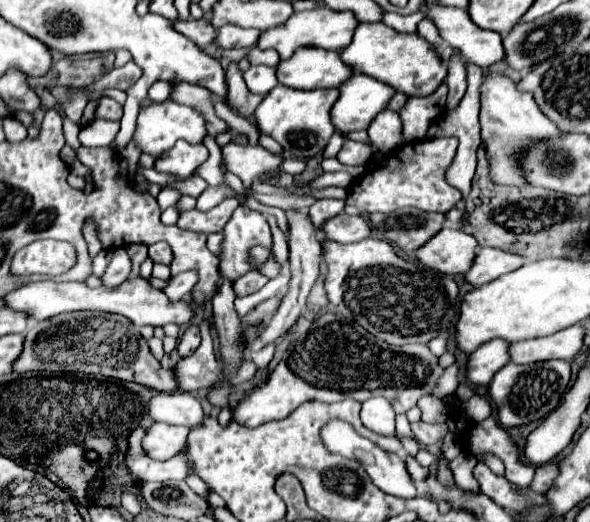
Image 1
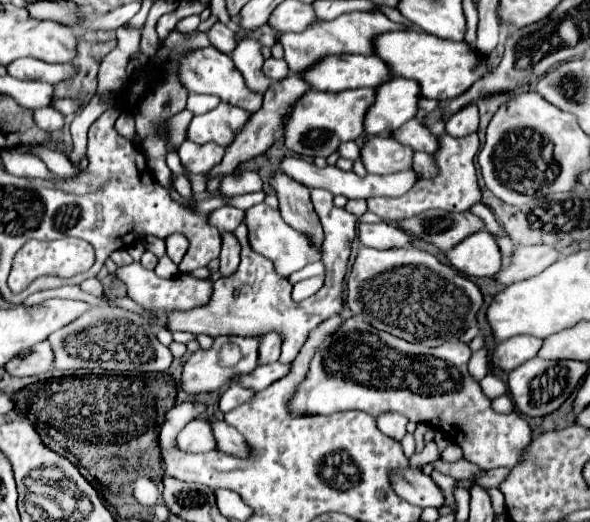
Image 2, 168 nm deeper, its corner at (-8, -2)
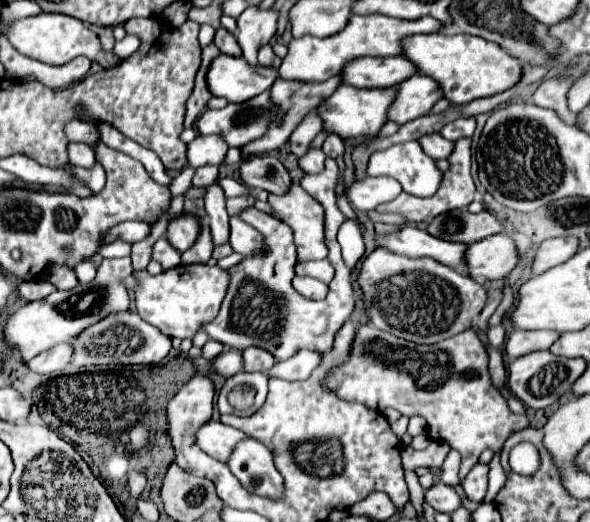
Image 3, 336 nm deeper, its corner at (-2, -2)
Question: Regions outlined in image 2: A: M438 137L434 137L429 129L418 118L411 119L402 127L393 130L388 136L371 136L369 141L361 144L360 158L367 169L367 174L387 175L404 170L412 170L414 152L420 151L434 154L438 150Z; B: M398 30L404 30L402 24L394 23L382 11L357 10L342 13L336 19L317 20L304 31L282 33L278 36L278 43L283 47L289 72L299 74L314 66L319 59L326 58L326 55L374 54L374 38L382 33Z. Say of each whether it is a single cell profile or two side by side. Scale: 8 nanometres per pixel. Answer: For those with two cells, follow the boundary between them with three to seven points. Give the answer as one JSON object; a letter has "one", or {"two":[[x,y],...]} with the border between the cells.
{"A":{"two":[[388,135],[401,142],[414,151]]},"B":"one"}

